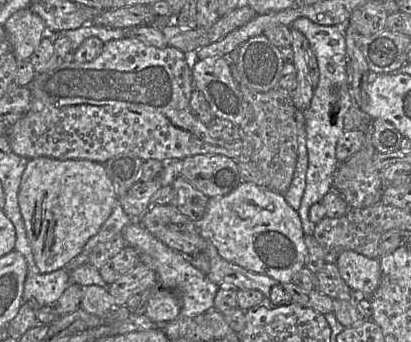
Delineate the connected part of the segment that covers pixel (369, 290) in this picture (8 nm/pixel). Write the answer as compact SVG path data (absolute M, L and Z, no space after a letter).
M347 250L338 256L336 266L355 296L369 298L380 284L381 268L378 259Z

